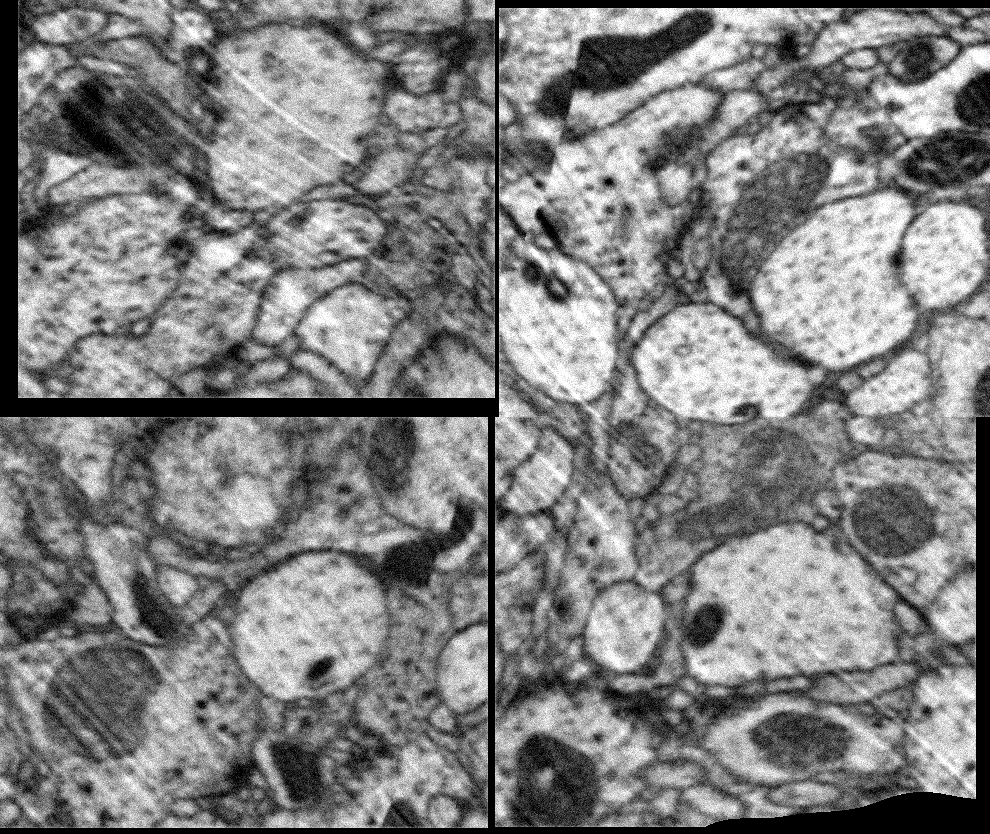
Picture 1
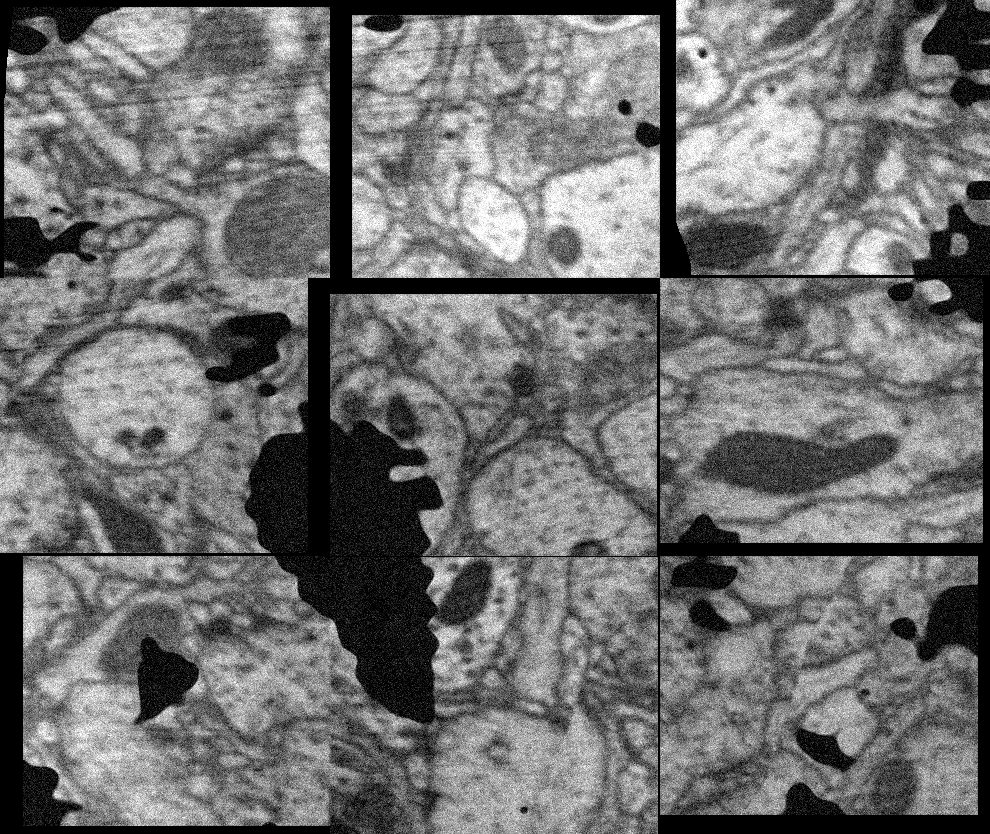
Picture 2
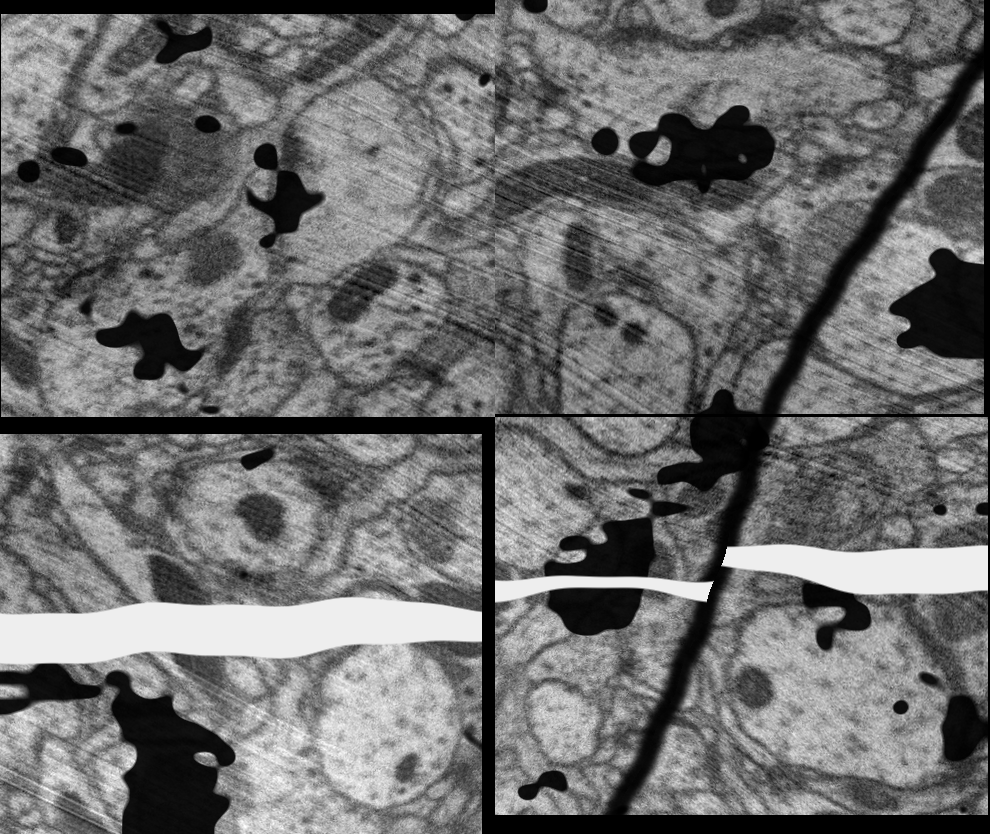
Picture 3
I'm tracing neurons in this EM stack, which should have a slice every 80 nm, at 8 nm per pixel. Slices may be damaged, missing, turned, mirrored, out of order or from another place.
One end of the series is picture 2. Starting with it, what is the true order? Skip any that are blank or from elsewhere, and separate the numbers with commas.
2, 1, 3

